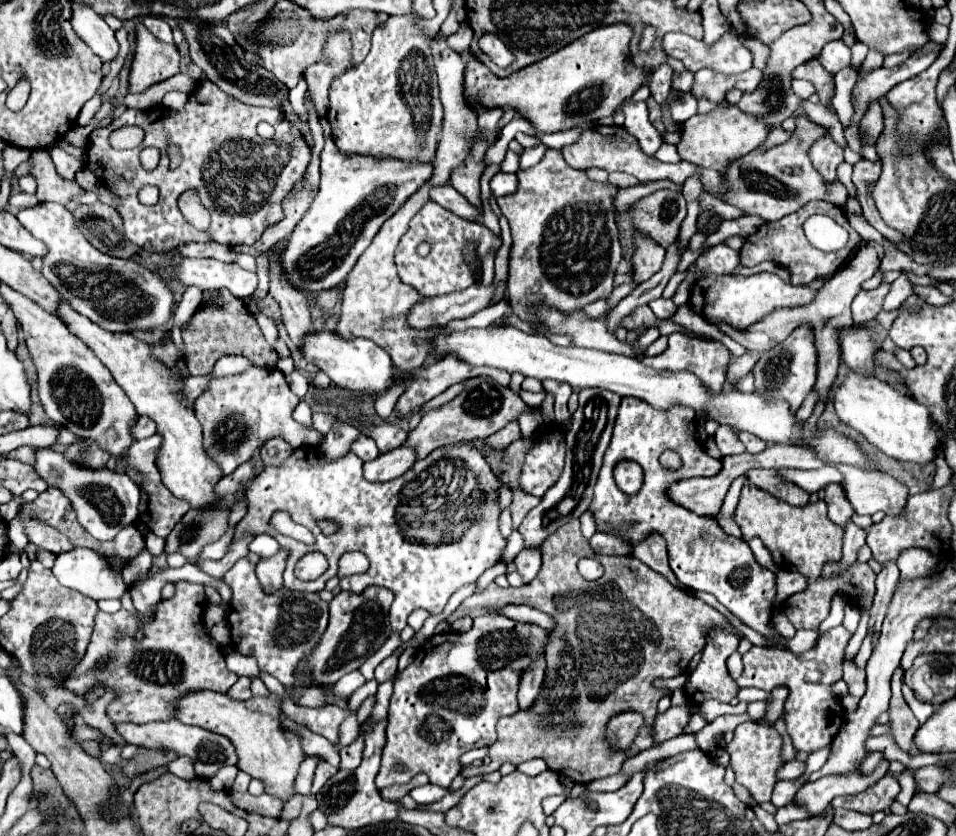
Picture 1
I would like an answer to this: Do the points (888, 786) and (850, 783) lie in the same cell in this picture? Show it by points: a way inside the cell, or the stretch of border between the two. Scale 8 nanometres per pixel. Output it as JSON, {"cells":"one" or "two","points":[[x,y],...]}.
{"cells":"two","points":[[830,809],[834,798],[864,792],[864,790],[872,787],[872,784],[876,784],[880,778],[889,773]]}

